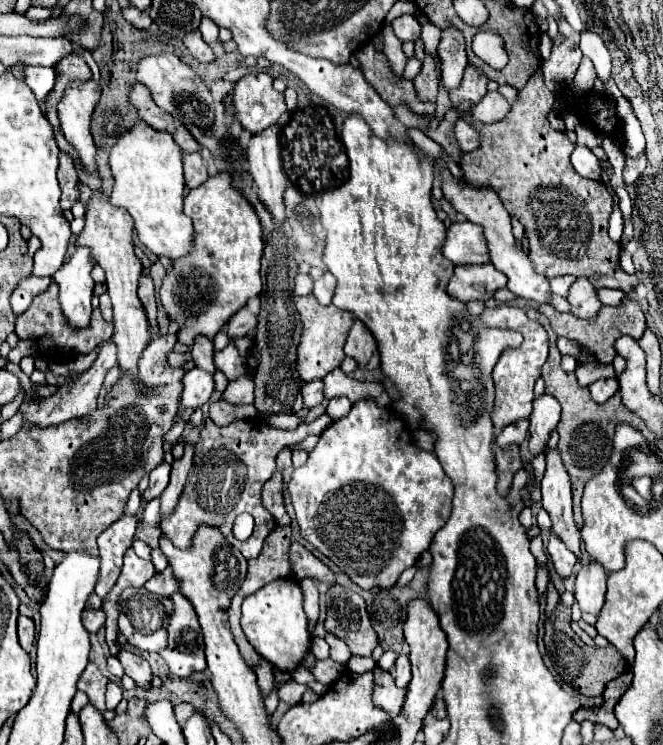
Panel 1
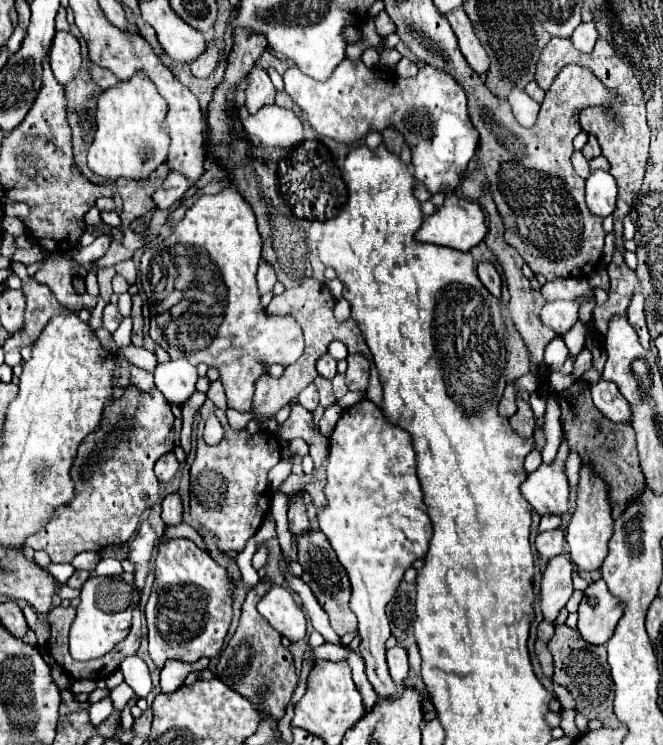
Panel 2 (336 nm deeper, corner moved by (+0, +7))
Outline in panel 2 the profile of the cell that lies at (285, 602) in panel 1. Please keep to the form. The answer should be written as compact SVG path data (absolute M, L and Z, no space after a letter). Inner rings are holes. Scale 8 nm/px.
M273 585L257 603L257 611L291 643L297 643L305 637L305 613L285 587Z

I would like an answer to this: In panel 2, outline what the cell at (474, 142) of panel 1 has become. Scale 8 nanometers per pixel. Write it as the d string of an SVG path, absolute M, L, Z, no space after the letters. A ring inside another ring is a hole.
M343 59L325 83L313 81L297 67L283 75L285 93L303 111L309 125L319 133L339 143L357 143L367 131L383 127L397 127L413 151L413 175L431 193L453 191L467 163L473 159L479 133L467 115L467 97L461 85L453 83L447 73L425 65L413 79L403 79L393 71L367 69L363 61L351 63Z

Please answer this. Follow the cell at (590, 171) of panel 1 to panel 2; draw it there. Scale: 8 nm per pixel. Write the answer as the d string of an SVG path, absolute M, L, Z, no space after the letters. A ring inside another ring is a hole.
M605 169L591 171L585 183L585 191L587 191L587 207L591 213L595 213L597 217L607 217L613 213L617 199L617 183L609 171Z

